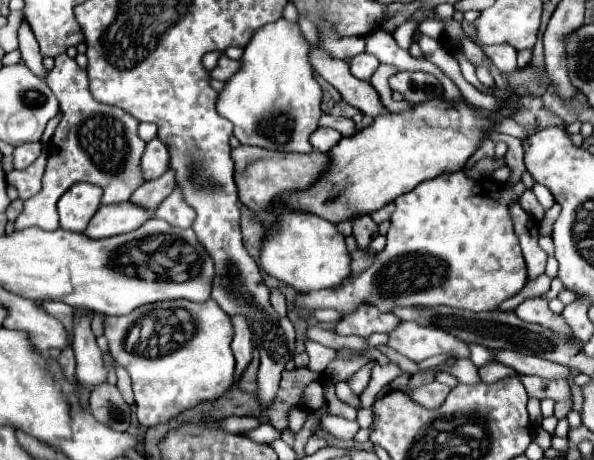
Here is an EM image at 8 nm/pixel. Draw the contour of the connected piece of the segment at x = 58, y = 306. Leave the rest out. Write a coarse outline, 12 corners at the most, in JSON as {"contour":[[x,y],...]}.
{"contour":[[63,302],[42,303],[66,327],[73,340],[74,308]]}

